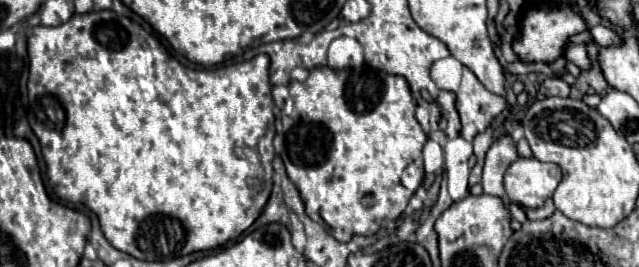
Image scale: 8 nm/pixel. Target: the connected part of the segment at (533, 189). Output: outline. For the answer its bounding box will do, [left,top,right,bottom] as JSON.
[505,157,561,209]

